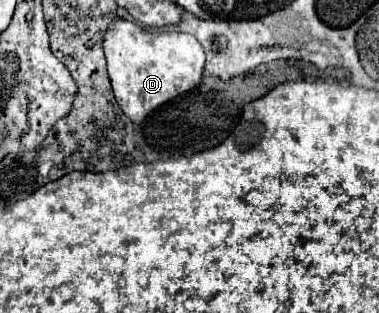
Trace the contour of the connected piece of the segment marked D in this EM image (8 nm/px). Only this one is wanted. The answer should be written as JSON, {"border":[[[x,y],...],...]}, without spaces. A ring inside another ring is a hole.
{"border":[[[116,19],[110,25],[110,31],[104,35],[104,53],[116,101],[136,125],[160,105],[196,89],[204,73],[204,49],[196,37],[186,33],[148,31],[132,21]]]}

